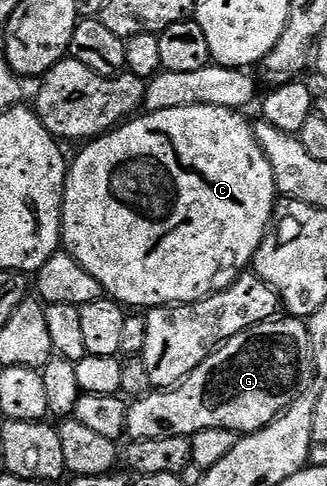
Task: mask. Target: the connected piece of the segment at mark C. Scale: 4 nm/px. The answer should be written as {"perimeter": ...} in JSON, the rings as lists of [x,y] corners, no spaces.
{"perimeter":[[[182,106],[178,110],[158,110],[137,115],[115,130],[105,132],[103,136],[97,136],[95,140],[81,147],[84,149],[77,154],[76,161],[71,161],[68,179],[64,181],[64,206],[60,213],[62,244],[86,271],[94,274],[94,278],[104,287],[105,293],[111,299],[132,310],[193,304],[195,300],[203,300],[217,287],[216,279],[219,278],[220,272],[235,273],[251,265],[264,233],[272,223],[272,211],[276,209],[278,193],[274,182],[274,170],[266,154],[258,146],[253,125],[248,125],[244,115],[243,111],[222,106]]]}

